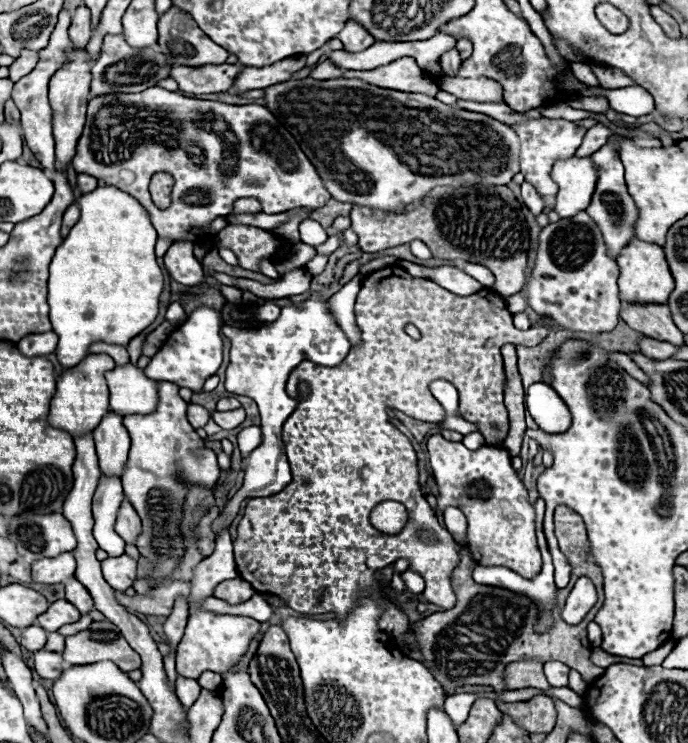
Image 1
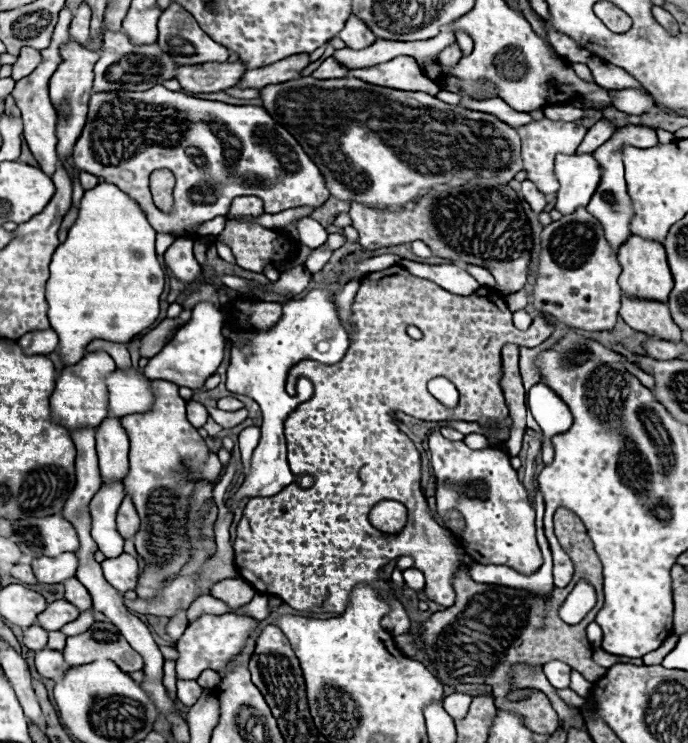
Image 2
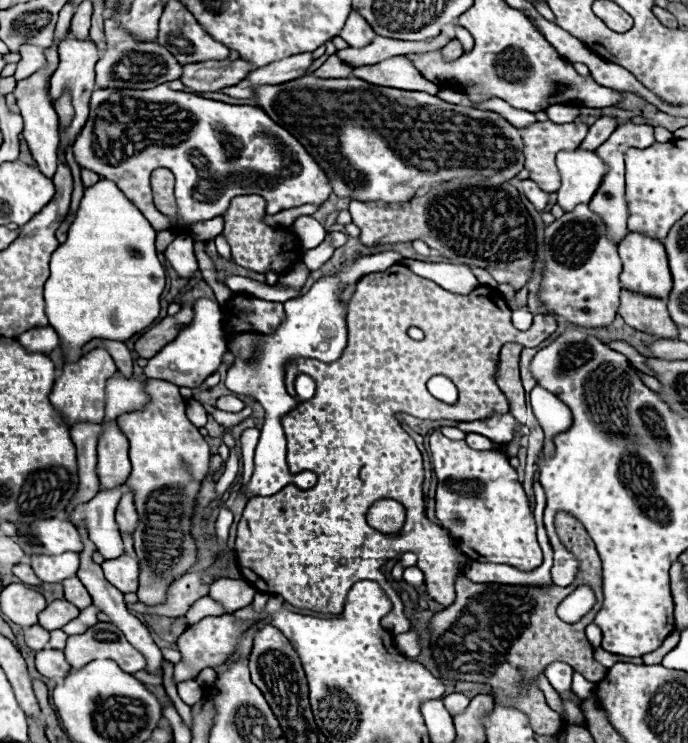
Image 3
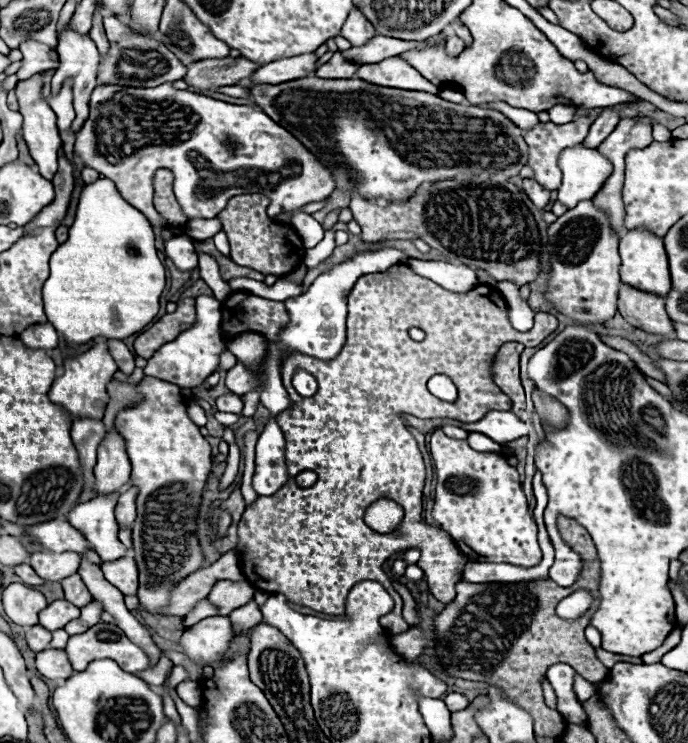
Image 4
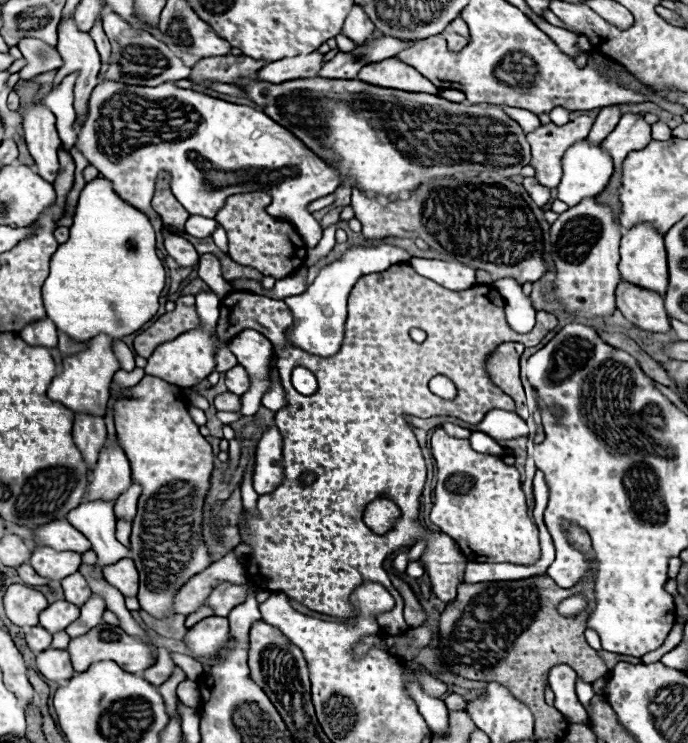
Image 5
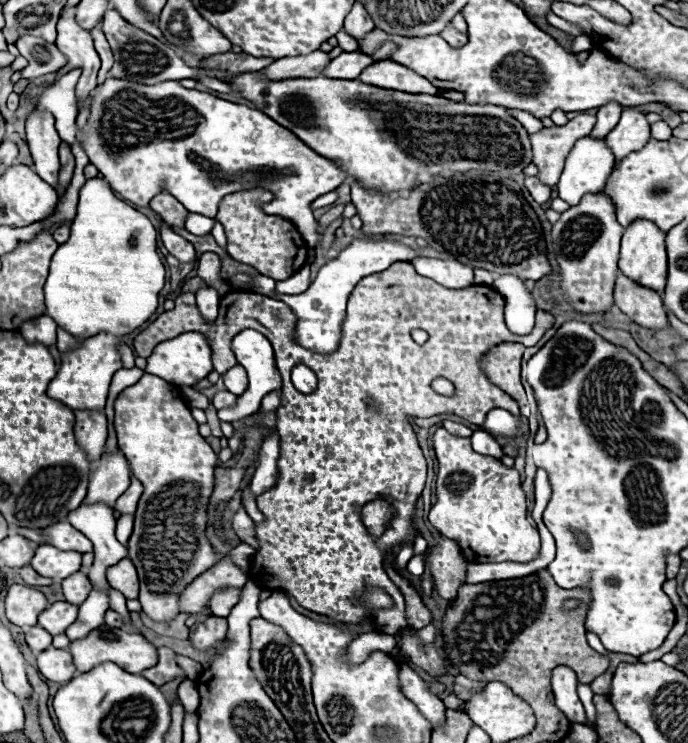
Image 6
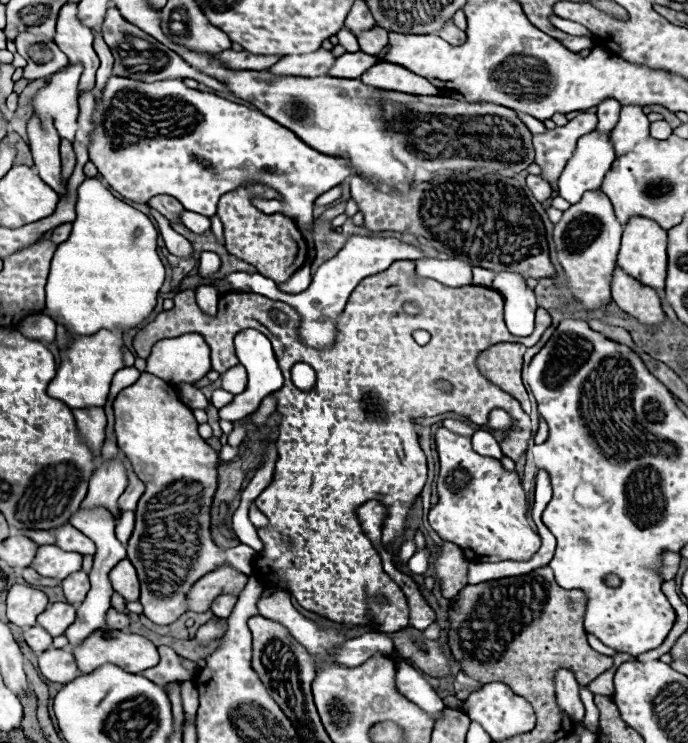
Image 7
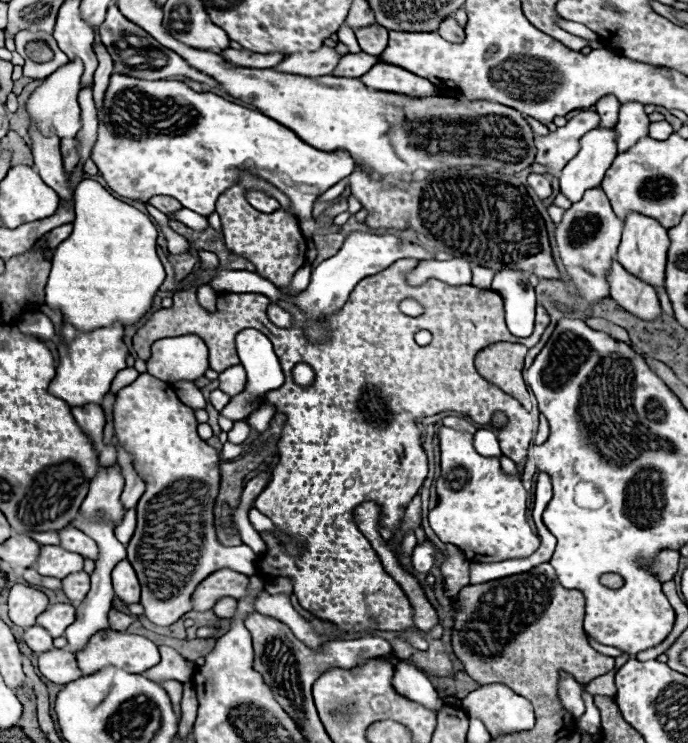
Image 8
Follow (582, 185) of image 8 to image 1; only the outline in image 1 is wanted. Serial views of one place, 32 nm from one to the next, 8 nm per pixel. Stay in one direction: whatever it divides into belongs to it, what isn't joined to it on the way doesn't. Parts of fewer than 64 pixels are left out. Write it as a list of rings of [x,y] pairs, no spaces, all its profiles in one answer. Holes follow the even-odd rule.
[[[570,156],[558,160],[554,164],[552,178],[558,184],[554,210],[560,214],[560,218],[574,216],[588,208],[592,192],[596,190],[596,166],[592,164],[590,156]]]

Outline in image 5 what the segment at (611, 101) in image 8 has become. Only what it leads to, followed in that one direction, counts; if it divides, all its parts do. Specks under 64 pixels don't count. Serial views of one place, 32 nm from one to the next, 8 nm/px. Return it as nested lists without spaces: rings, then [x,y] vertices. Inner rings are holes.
[[[610,104],[608,108],[602,108],[598,112],[598,118],[596,118],[590,134],[588,134],[588,140],[594,142],[594,144],[602,142],[612,132],[612,128],[616,128],[620,116],[622,116],[622,112],[620,112],[618,104]]]

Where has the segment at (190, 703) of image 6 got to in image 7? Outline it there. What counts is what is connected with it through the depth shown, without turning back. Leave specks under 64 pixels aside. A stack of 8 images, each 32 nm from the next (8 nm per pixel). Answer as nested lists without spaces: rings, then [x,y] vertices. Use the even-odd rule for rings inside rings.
[[[190,680],[182,682],[182,708],[184,708],[184,720],[192,720],[196,717],[198,692]]]

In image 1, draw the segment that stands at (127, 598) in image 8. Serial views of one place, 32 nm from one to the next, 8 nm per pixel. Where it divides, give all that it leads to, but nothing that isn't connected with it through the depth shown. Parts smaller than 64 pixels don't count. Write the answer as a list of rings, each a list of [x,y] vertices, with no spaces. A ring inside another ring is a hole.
[[[126,554],[118,558],[106,558],[102,560],[102,572],[104,572],[106,582],[114,590],[126,592],[136,582],[136,560]]]

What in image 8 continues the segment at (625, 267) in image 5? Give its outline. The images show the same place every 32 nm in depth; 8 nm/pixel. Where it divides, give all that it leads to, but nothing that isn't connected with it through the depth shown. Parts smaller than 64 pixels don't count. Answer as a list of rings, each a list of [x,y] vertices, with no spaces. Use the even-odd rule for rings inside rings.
[[[630,212],[626,216],[626,224],[624,224],[624,232],[622,232],[622,242],[618,248],[618,262],[632,272],[634,276],[638,276],[640,280],[652,284],[652,286],[662,286],[664,284],[664,268],[666,268],[666,252],[668,252],[668,234],[666,230],[660,226],[658,220],[638,214],[638,212]]]

